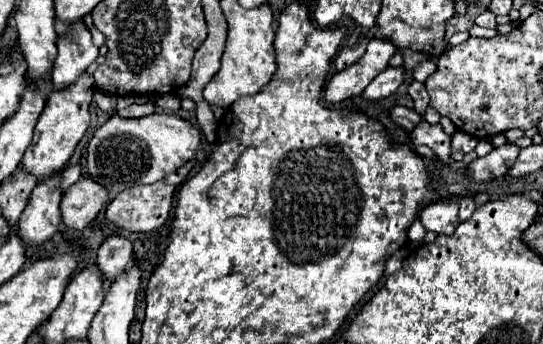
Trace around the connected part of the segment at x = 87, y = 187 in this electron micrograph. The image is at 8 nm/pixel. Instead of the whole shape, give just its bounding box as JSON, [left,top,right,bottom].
[62,178,108,228]

